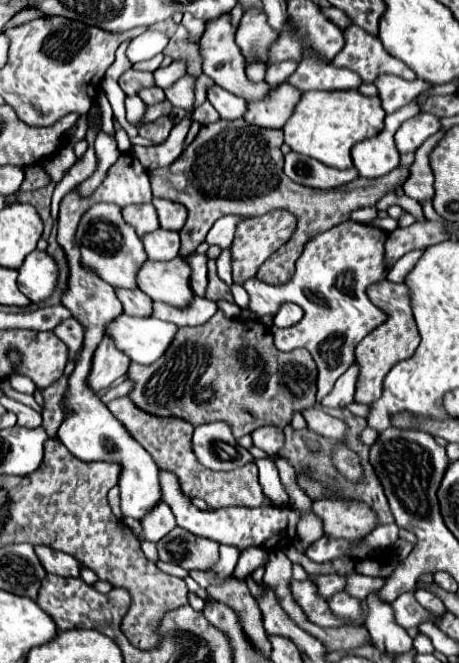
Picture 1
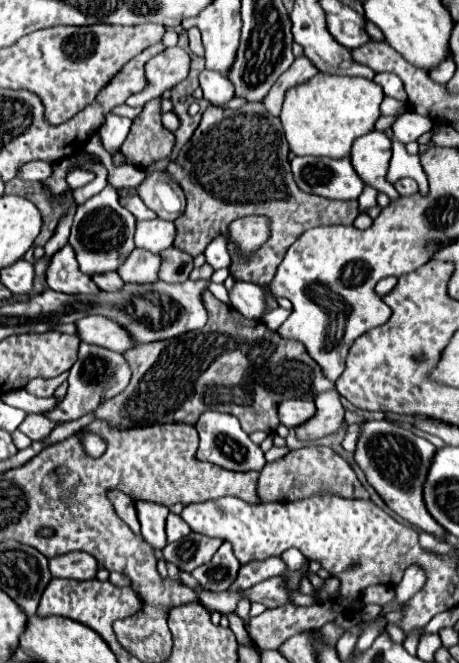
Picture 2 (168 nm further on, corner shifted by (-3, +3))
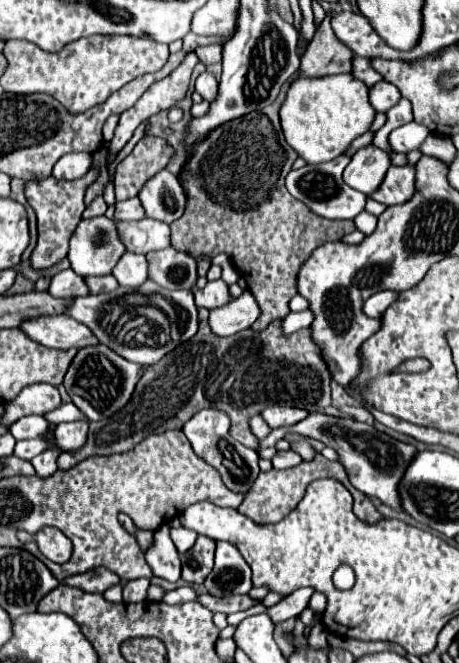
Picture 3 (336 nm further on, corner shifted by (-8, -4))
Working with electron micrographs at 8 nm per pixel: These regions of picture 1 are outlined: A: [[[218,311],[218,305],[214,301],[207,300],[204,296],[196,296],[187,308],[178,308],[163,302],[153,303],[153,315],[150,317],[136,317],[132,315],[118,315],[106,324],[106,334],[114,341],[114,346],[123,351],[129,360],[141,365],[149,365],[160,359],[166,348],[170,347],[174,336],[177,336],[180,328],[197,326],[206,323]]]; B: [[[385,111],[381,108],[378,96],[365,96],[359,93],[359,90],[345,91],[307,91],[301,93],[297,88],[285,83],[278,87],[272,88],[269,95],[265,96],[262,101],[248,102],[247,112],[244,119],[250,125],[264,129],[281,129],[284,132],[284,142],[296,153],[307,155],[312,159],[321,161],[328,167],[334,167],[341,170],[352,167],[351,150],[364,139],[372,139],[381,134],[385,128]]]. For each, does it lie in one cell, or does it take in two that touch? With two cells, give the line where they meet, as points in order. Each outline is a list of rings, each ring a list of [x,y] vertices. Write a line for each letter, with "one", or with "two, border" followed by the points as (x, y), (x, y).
A: two, border (151, 316), (173, 322), (180, 327)
B: two, border (302, 94), (294, 106), (294, 110), (282, 126), (283, 129)

